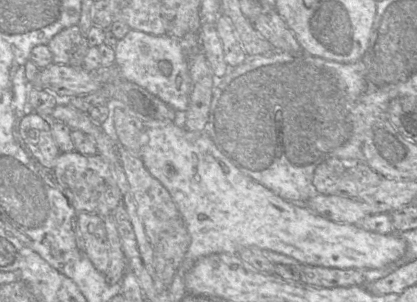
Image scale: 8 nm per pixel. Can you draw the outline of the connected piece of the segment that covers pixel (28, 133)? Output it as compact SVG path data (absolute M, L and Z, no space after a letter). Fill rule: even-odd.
M31 112L21 119L19 133L40 164L53 169L60 150L52 136L51 124L37 113Z

